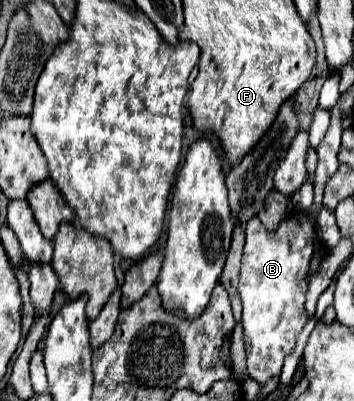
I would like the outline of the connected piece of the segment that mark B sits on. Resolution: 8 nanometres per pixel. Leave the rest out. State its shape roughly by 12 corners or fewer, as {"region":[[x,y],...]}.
{"region":[[309,212],[245,230],[247,370],[281,374],[327,250]]}

